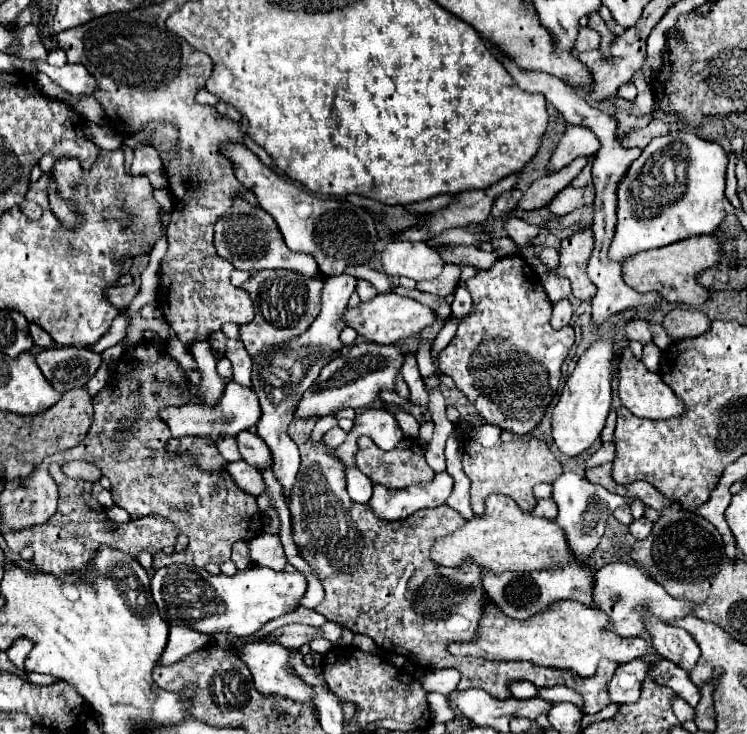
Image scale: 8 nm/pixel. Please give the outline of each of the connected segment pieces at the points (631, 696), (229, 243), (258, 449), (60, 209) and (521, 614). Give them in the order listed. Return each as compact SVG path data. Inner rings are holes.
M633 660L631 664L621 664L609 682L609 696L613 704L629 704L639 700L641 682L647 676L647 662Z
M235 200L235 208L231 210L231 214L227 214L215 226L215 248L219 250L219 256L229 260L239 270L283 268L283 270L295 270L299 274L315 274L315 260L311 260L311 256L291 252L283 244L283 236L279 236L275 220L263 208L243 204L241 200Z
M239 432L237 440L239 440L241 456L243 456L243 460L247 464L259 468L261 472L271 466L271 450L269 450L269 446L263 440L259 440L257 434Z
M51 180L49 184L49 203L51 206L51 211L63 222L67 224L70 228L75 226L77 223L76 216L70 211L67 203L63 198L61 198L57 192L57 185L54 180Z
M569 564L567 568L549 568L549 570L535 570L535 572L487 572L483 570L483 588L487 596L501 608L501 612L515 620L527 620L555 602L561 600L577 600L585 606L593 604L593 572L591 568L583 568L577 564Z

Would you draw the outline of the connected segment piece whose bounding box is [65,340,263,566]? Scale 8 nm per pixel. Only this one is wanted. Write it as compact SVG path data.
M139 342L123 352L121 360L115 366L113 376L109 378L107 386L93 396L93 424L85 436L85 440L77 446L67 450L67 460L85 460L93 462L101 468L103 476L111 480L111 494L113 502L125 508L131 514L131 520L159 514L171 520L181 534L189 538L187 556L183 556L183 564L189 566L205 566L209 562L223 564L229 560L231 544L235 540L251 540L259 536L259 528L263 528L263 514L257 506L255 496L245 494L237 488L233 478L227 470L221 472L201 472L197 470L191 458L171 458L165 452L165 442L171 438L167 424L161 420L159 412L169 406L183 406L191 402L191 384L189 378L179 366L179 362L167 352L163 342Z

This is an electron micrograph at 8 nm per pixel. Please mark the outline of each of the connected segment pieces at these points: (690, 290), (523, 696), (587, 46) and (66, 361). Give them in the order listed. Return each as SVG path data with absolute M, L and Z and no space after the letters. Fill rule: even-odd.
M691 236L681 242L639 252L623 264L625 282L637 292L659 292L667 302L701 306L709 298L709 290L699 284L699 274L711 266L719 266L725 256L721 240L717 236Z
M519 682L519 684L511 684L511 696L519 698L519 700L527 700L537 696L537 688L531 682Z
M581 28L579 30L579 38L577 38L577 44L575 44L575 48L579 50L579 52L585 52L585 50L595 50L597 46L599 46L599 34L595 32L595 30L591 30L591 28Z
M47 348L37 354L37 364L49 384L65 394L83 388L93 378L101 366L101 354L89 348Z

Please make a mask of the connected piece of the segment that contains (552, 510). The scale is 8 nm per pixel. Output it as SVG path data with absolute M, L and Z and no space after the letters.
M551 498L548 499L540 499L537 501L537 506L535 506L535 510L533 510L533 514L537 516L545 516L545 518L554 520L558 514L558 507Z

